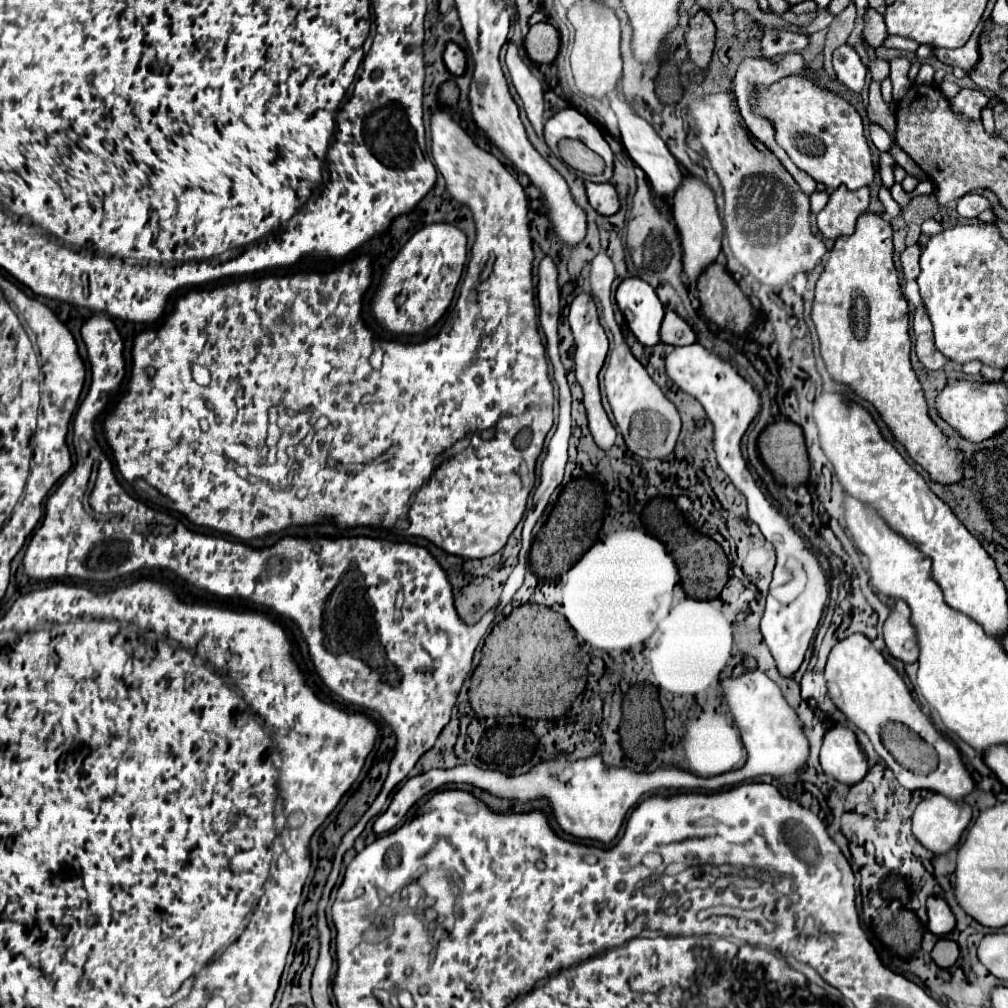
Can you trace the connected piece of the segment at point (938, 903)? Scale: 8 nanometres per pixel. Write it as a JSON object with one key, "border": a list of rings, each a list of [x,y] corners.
{"border":[[[939,896],[927,898],[927,916],[927,930],[937,936],[945,936],[955,928],[955,916],[949,904]]]}

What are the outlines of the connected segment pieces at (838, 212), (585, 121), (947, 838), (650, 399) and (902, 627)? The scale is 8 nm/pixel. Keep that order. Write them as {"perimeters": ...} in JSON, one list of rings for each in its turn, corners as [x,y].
{"perimeters":[[[[839,186],[831,192],[827,206],[817,214],[819,232],[825,238],[835,240],[837,236],[849,236],[855,230],[857,216],[869,208],[869,188],[849,190]]],[[[563,108],[545,122],[545,142],[553,154],[557,154],[557,142],[561,138],[573,138],[589,146],[605,160],[605,172],[595,176],[595,182],[609,182],[613,176],[613,152],[605,142],[601,130],[579,110]]],[[[929,794],[915,808],[913,834],[933,854],[945,854],[961,840],[969,822],[971,806],[967,802]]],[[[599,252],[591,262],[589,282],[591,282],[591,294],[603,306],[603,320],[609,326],[609,330],[613,332],[613,348],[609,352],[609,366],[605,370],[605,394],[611,404],[615,422],[625,438],[627,448],[641,458],[665,458],[675,448],[675,442],[677,442],[677,436],[681,430],[681,418],[679,418],[675,404],[671,400],[667,400],[667,396],[651,380],[645,366],[631,354],[627,342],[623,340],[621,328],[615,322],[613,310],[611,310],[611,300],[609,300],[613,280],[615,280],[613,262],[605,252]]],[[[899,600],[883,624],[883,638],[885,638],[887,650],[891,652],[891,656],[895,656],[905,664],[917,662],[917,656],[919,656],[917,636],[909,622],[909,614],[911,614],[909,606],[903,600]]]]}

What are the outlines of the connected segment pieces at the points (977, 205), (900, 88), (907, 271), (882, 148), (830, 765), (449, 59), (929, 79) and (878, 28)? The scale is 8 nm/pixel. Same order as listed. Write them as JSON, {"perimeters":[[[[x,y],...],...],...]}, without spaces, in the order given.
{"perimeters":[[[[969,192],[963,198],[959,198],[957,214],[963,218],[977,218],[983,210],[991,210],[991,202],[977,192]]],[[[895,58],[891,60],[891,82],[893,82],[893,98],[899,102],[907,90],[911,88],[911,80],[909,80],[909,68],[911,62],[907,58]]],[[[915,244],[915,246],[907,246],[901,254],[901,268],[903,268],[903,274],[905,274],[905,280],[917,280],[919,276],[919,254],[921,254],[921,248]]],[[[870,124],[870,138],[880,152],[887,152],[891,147],[891,136],[878,124]]],[[[833,726],[821,746],[821,768],[833,780],[855,786],[867,776],[867,756],[857,736],[845,726]]],[[[449,42],[449,44],[445,46],[443,60],[445,60],[445,66],[449,68],[451,74],[461,76],[461,74],[465,72],[465,54],[463,54],[463,50],[461,50],[455,42]]],[[[922,64],[915,80],[915,84],[932,85],[934,73],[935,70],[929,64]]],[[[867,8],[867,10],[865,10],[865,16],[863,16],[863,24],[865,24],[865,28],[863,28],[863,38],[865,38],[865,42],[867,42],[869,46],[873,46],[873,48],[881,46],[883,40],[885,40],[885,36],[887,36],[887,28],[885,28],[883,16],[881,16],[877,10]]]]}

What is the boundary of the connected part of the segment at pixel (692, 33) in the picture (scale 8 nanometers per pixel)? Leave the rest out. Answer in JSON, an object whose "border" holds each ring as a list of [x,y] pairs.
{"border":[[[699,10],[689,20],[689,32],[685,34],[685,44],[689,50],[689,60],[699,70],[707,70],[715,48],[715,24],[707,16],[707,12]]]}

